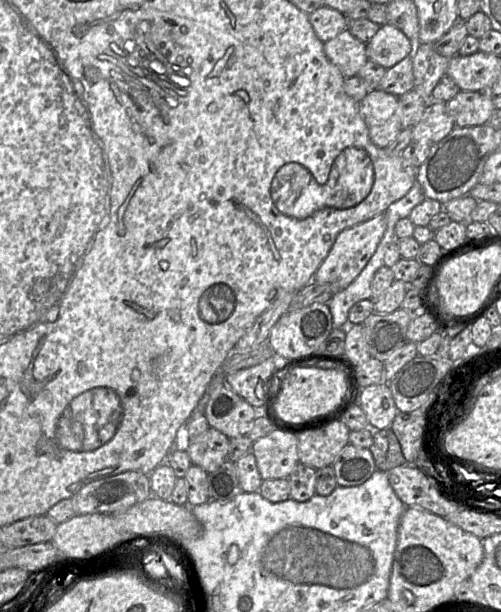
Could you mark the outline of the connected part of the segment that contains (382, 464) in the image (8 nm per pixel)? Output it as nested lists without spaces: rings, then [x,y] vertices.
[[[391,428],[374,430],[374,441],[369,448],[376,465],[376,469],[389,471],[406,462],[401,445]]]

